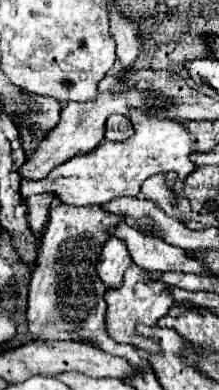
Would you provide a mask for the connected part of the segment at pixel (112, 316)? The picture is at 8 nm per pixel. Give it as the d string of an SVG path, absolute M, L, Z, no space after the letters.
M133 264L133 266L125 272L123 286L105 292L105 302L107 302L105 322L107 322L107 332L109 332L109 336L115 338L117 342L131 344L131 346L135 346L135 348L139 348L139 350L145 350L147 354L155 352L155 340L147 340L147 338L139 336L139 334L135 332L135 328L137 328L139 324L143 324L143 326L155 326L157 320L169 312L169 308L173 306L173 296L171 296L171 292L167 290L167 284L163 284L163 282L159 282L159 280L151 280L151 278L149 278L149 272L145 272L143 268L139 268L139 266Z

